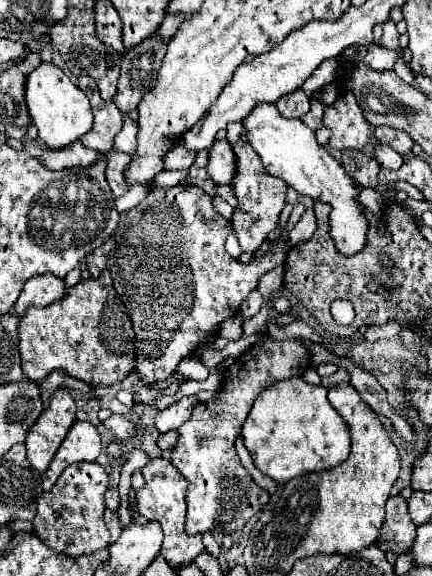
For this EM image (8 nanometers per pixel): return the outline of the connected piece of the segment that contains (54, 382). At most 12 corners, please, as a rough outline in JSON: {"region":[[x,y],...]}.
{"region":[[52,372],[40,384],[40,398],[44,408],[52,392],[60,388],[66,372]]}

